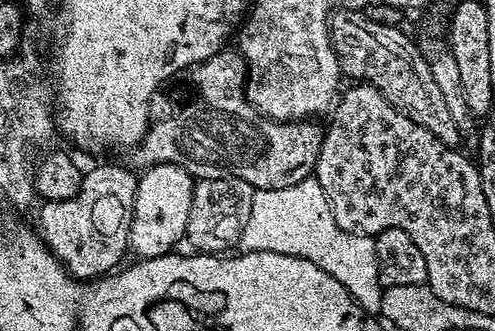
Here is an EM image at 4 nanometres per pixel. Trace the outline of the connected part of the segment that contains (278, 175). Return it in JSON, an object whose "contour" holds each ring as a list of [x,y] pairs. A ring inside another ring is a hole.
{"contour":[[[235,50],[213,54],[207,60],[192,64],[190,68],[171,77],[161,92],[161,96],[167,101],[160,106],[156,116],[154,113],[142,140],[130,149],[130,163],[139,170],[152,168],[155,164],[176,164],[188,170],[219,169],[228,176],[236,176],[249,182],[249,186],[256,190],[284,188],[308,179],[315,170],[323,145],[324,129],[318,128],[315,122],[280,122],[261,115],[247,100],[246,78],[247,69]]]}

